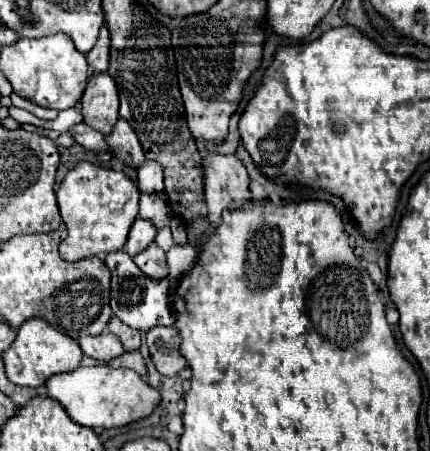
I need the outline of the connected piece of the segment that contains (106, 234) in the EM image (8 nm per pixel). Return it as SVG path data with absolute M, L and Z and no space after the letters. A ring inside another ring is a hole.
M79 162L61 182L57 190L57 204L67 226L67 238L61 242L59 254L67 262L77 262L89 256L107 256L123 250L129 228L137 218L139 190L119 170Z

